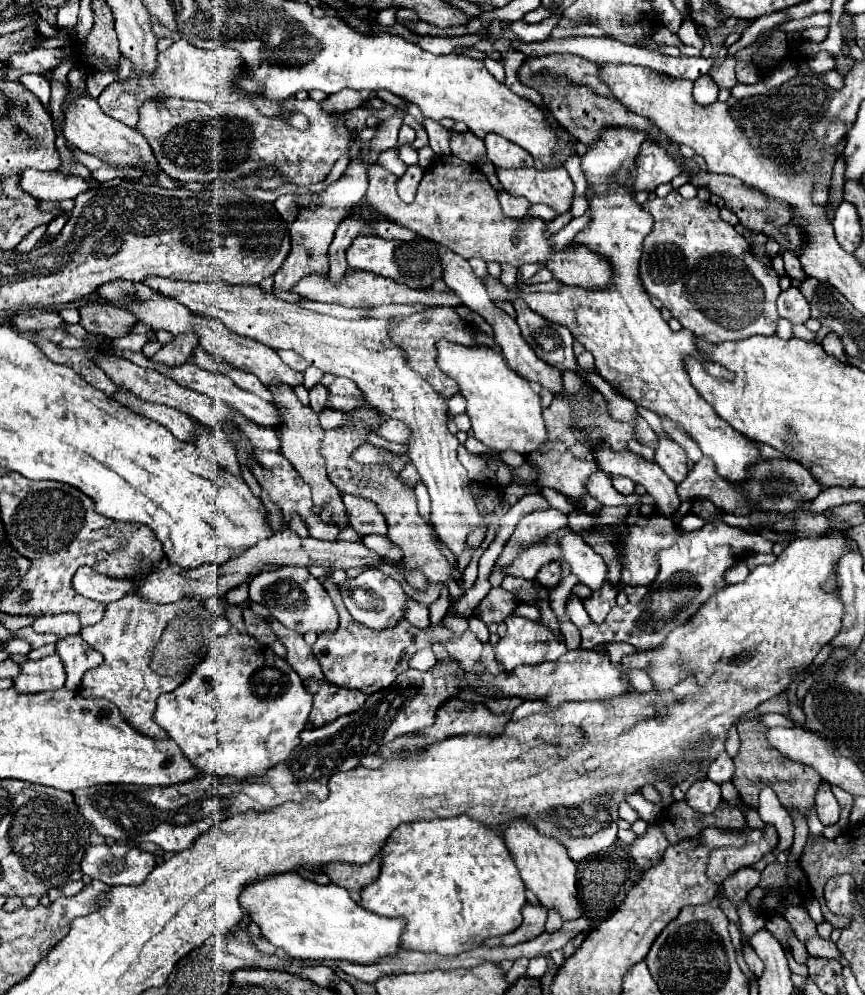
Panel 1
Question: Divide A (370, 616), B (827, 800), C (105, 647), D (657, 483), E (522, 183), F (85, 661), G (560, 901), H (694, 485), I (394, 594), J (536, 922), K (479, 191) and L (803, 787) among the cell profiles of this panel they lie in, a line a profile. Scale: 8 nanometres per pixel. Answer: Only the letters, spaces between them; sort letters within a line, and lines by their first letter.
A I
B
C
D
E
F
G
H
J
K
L

